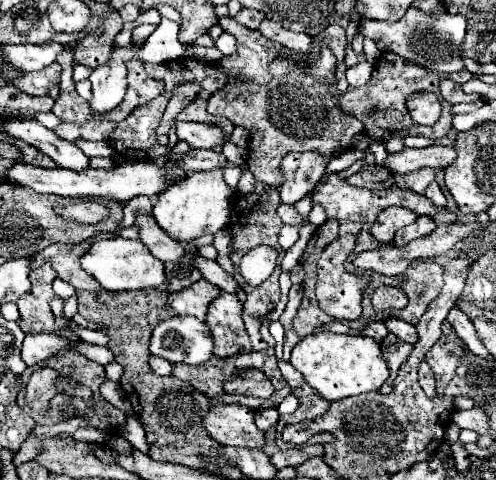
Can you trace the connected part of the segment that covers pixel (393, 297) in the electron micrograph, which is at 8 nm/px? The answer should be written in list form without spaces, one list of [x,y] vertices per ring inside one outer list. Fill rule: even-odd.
[[[380,288],[380,290],[374,290],[372,304],[378,312],[382,312],[382,310],[400,310],[408,304],[408,298],[400,288],[394,288],[394,290]]]

